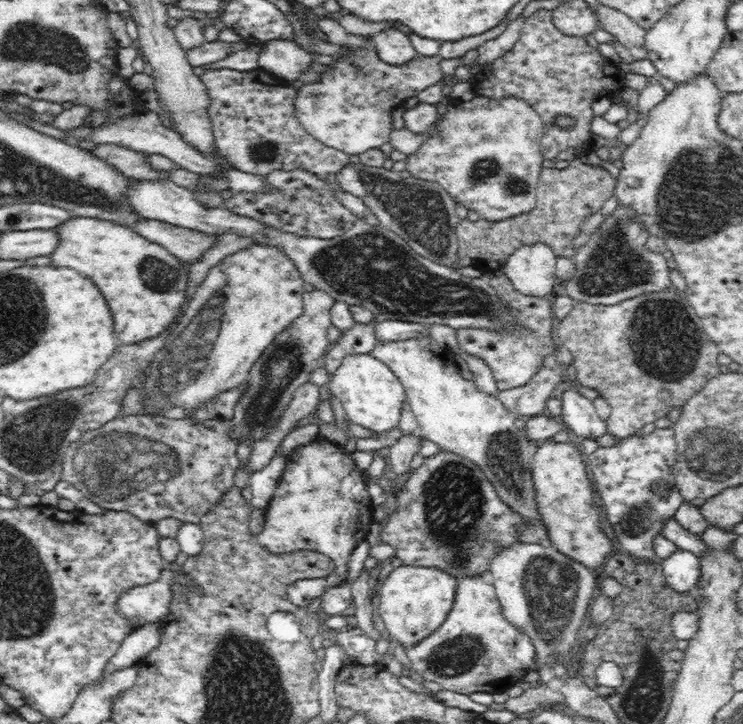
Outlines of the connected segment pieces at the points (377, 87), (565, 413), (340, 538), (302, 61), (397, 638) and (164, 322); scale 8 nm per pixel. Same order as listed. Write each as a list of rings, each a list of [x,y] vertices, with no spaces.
[[[309,15],[309,18],[317,20],[317,24],[325,34],[325,40],[338,46],[348,46],[352,48],[352,54],[346,58],[340,58],[328,74],[322,76],[318,84],[304,84],[297,89],[295,99],[297,120],[304,126],[305,131],[312,135],[312,138],[321,139],[321,142],[330,148],[336,148],[348,155],[363,155],[382,144],[389,142],[390,132],[392,132],[392,110],[405,102],[406,98],[416,97],[420,92],[438,83],[444,74],[440,69],[440,61],[443,59],[439,54],[436,56],[417,55],[406,64],[392,65],[386,64],[374,50],[374,44],[368,42],[368,38],[360,35],[348,33],[340,23],[338,17]]]
[[[564,384],[557,395],[560,396],[562,417],[571,434],[577,439],[596,439],[607,433],[606,423],[598,417],[592,399],[578,393],[574,386]]]
[[[318,437],[294,449],[288,455],[283,472],[269,505],[263,510],[264,530],[257,534],[256,540],[274,554],[315,550],[330,561],[334,560],[336,569],[326,574],[326,578],[306,577],[306,580],[294,581],[294,586],[286,589],[290,603],[306,608],[312,600],[324,596],[328,588],[346,582],[350,554],[365,540],[370,520],[373,520],[372,514],[366,514],[370,495],[352,454],[328,439]]]
[[[270,40],[270,42],[261,43],[260,54],[258,54],[258,66],[261,70],[266,70],[266,72],[272,74],[273,76],[280,77],[286,82],[294,81],[298,79],[298,76],[306,76],[310,71],[310,64],[312,64],[312,56],[310,52],[302,47],[296,45],[294,41],[289,40]]]
[[[402,565],[390,572],[379,590],[380,608],[378,608],[378,616],[388,631],[390,651],[400,647],[406,649],[407,654],[408,648],[414,648],[416,644],[420,644],[422,640],[434,634],[448,617],[455,600],[456,590],[457,580],[450,573],[443,572],[443,569]]]
[[[78,217],[65,221],[58,225],[54,232],[57,232],[57,236],[60,236],[62,240],[57,242],[60,246],[54,250],[52,262],[56,266],[68,266],[88,276],[100,288],[100,292],[104,294],[112,310],[116,336],[123,344],[138,344],[143,340],[160,336],[172,324],[172,320],[180,316],[182,306],[184,306],[184,296],[186,296],[188,269],[186,264],[166,248],[148,241],[144,236],[140,236],[126,226],[91,217]]]

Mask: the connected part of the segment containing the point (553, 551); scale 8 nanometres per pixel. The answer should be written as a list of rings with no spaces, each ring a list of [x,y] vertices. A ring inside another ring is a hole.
[[[518,542],[504,546],[492,558],[486,577],[496,588],[507,620],[524,628],[524,633],[532,638],[535,662],[541,667],[553,661],[570,666],[572,659],[578,656],[576,637],[596,587],[590,569],[564,556],[556,547]]]

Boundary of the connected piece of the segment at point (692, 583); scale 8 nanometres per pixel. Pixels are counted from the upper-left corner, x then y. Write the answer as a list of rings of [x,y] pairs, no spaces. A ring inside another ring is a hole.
[[[678,549],[672,556],[660,561],[668,587],[678,593],[691,593],[696,598],[701,576],[700,558],[692,552]]]

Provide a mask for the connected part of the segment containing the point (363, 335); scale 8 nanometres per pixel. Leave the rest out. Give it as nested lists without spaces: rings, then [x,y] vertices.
[[[376,318],[368,324],[355,323],[351,330],[342,335],[336,343],[334,349],[324,356],[322,366],[332,376],[344,360],[344,356],[351,354],[368,354],[376,344],[375,324],[379,320]]]

